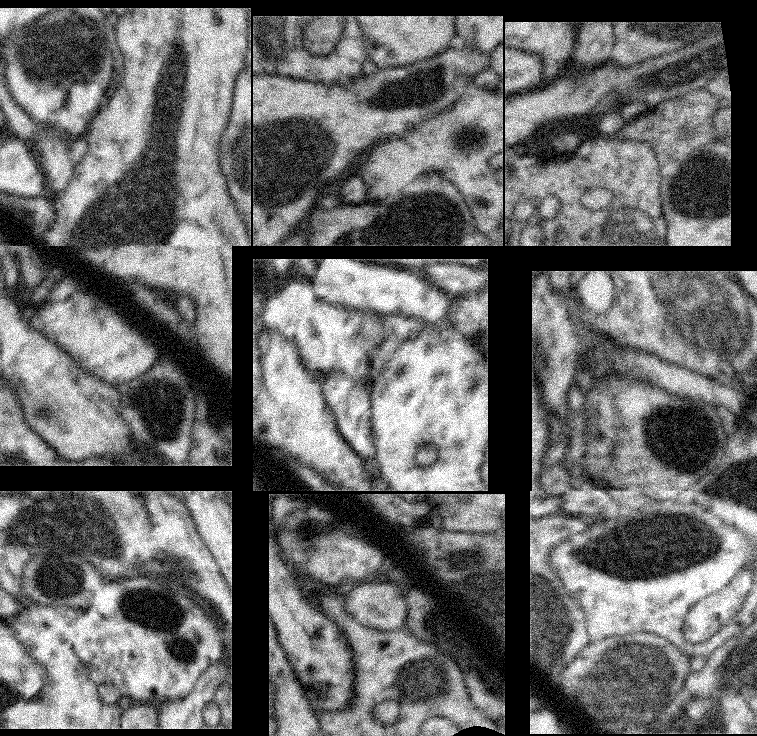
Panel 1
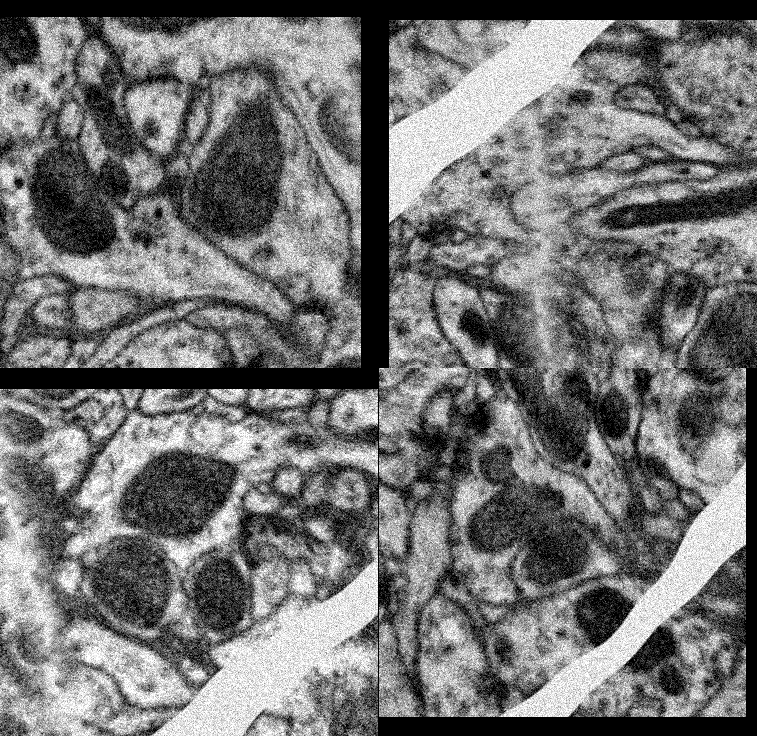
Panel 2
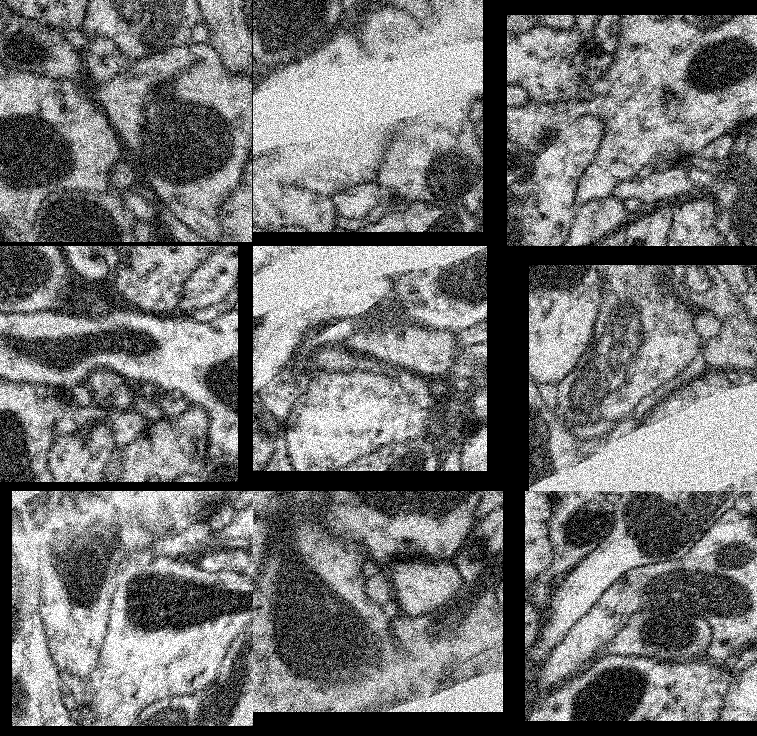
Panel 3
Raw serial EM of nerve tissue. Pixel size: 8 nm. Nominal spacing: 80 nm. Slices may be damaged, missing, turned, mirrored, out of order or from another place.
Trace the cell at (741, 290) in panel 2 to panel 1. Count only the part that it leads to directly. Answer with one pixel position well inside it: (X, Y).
(622, 680)

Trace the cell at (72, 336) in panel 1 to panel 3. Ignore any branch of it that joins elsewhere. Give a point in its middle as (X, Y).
(337, 421)

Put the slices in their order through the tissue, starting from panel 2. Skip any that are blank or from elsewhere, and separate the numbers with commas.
2, 3, 1

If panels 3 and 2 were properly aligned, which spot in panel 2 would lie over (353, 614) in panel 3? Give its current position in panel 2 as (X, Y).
(213, 152)

